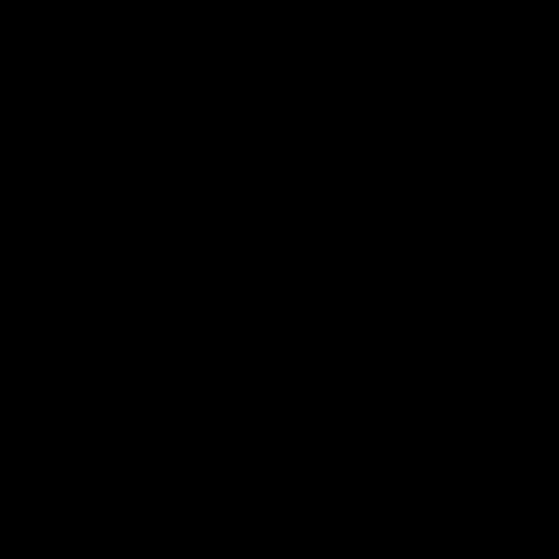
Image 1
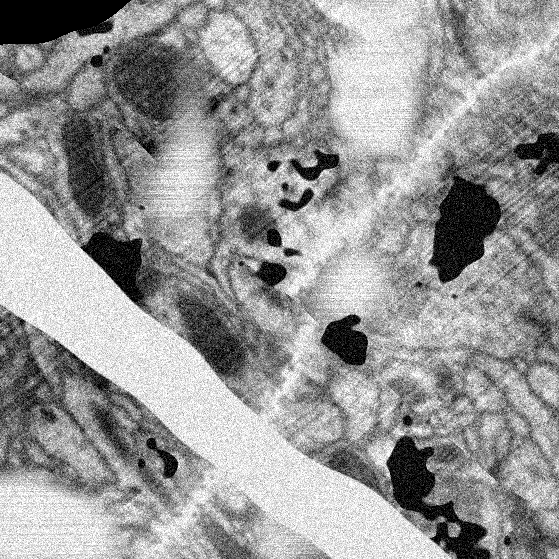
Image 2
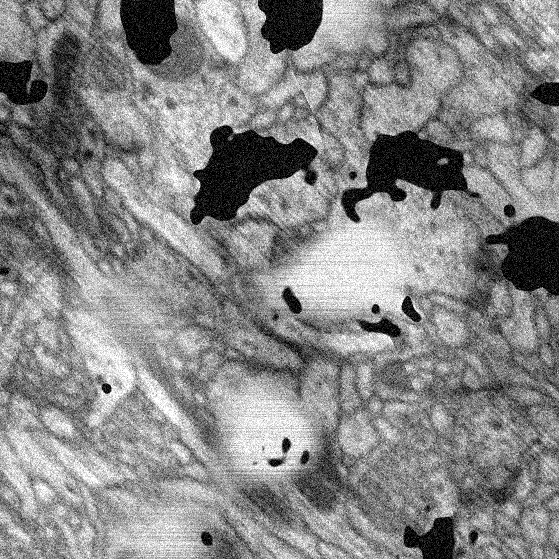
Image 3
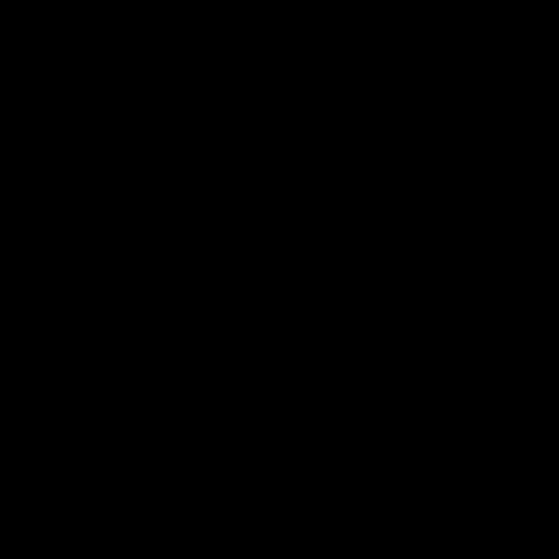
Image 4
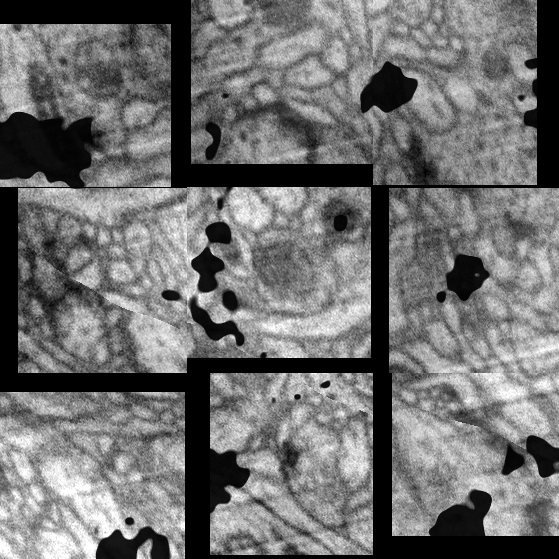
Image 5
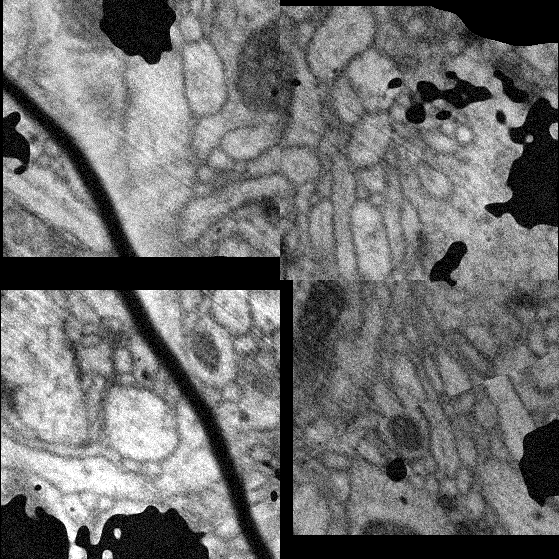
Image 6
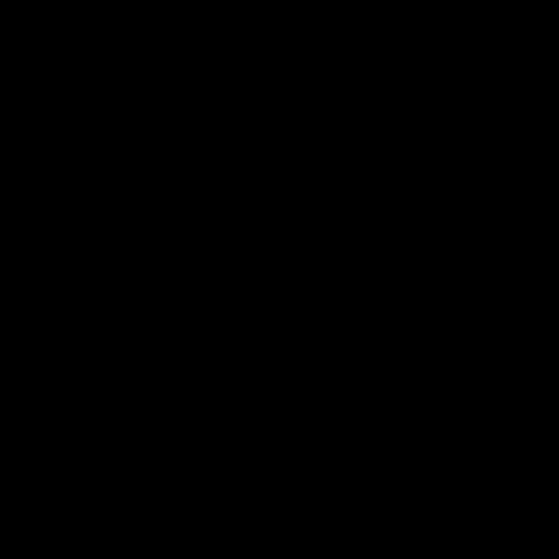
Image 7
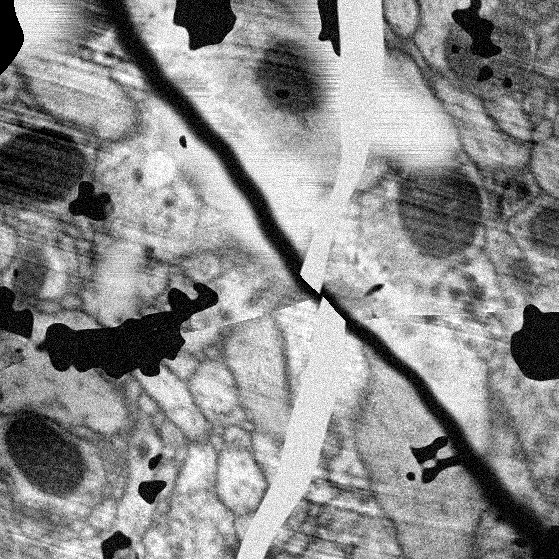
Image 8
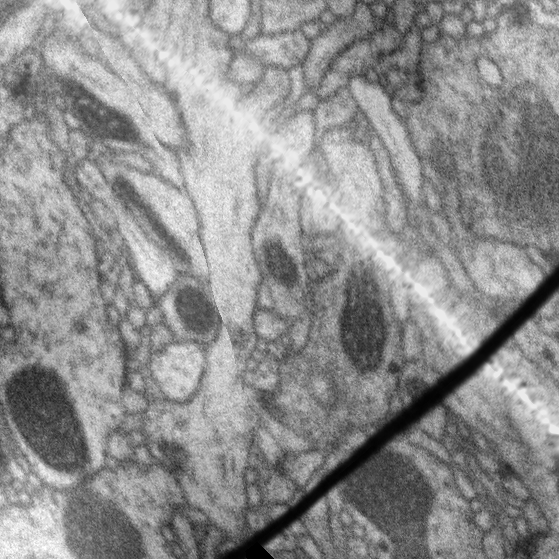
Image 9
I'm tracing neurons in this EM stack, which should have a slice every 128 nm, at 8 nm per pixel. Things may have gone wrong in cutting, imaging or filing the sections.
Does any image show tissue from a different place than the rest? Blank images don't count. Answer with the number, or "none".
8

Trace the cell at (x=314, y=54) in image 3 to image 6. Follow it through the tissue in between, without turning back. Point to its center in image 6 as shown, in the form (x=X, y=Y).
(x=274, y=158)

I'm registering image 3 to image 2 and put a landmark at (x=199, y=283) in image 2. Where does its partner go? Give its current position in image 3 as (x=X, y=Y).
(x=179, y=229)

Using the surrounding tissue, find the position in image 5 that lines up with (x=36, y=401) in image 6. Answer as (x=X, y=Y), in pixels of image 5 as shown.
(x=70, y=325)

